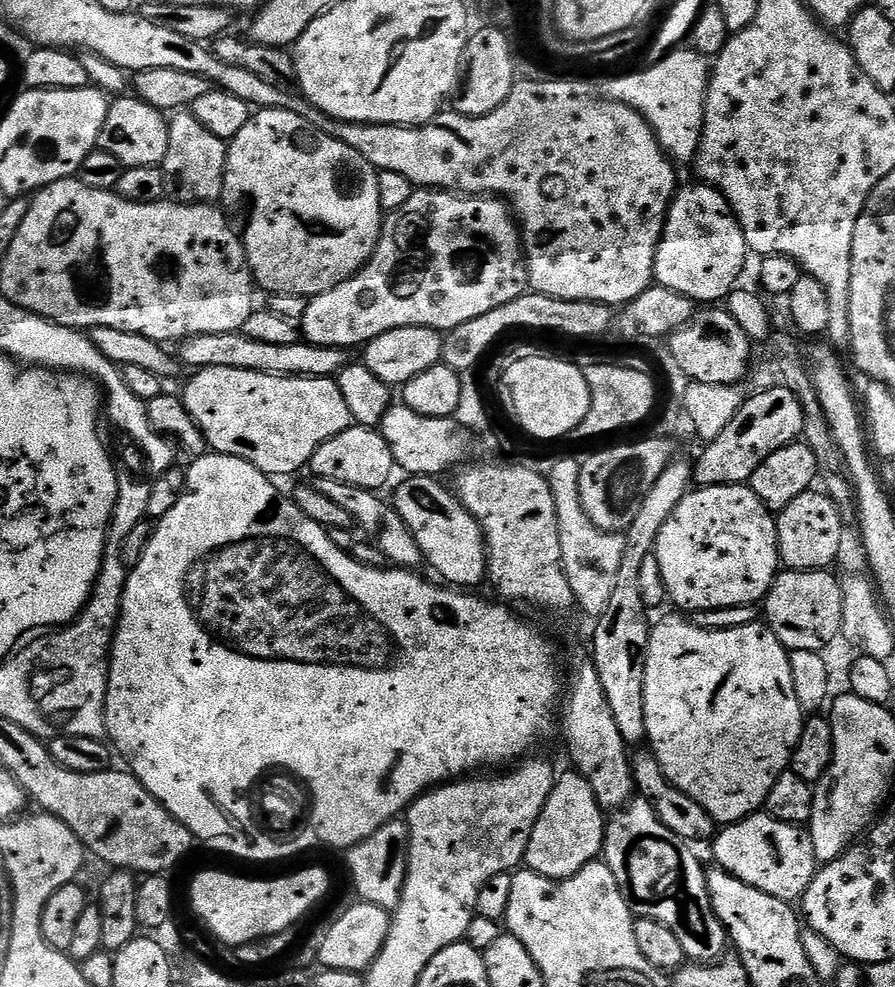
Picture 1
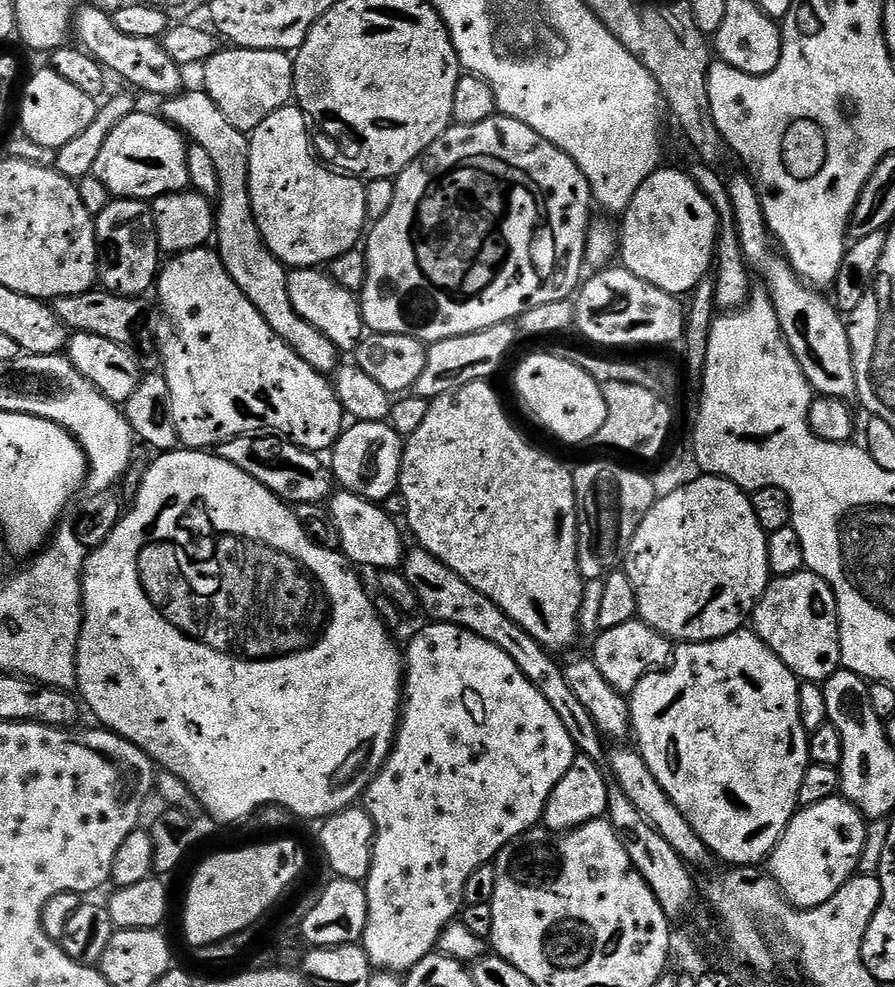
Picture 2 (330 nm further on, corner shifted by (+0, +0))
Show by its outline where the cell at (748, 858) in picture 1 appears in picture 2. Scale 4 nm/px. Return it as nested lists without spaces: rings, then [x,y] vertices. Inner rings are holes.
[[[843,795],[800,808],[786,826],[778,846],[766,861],[766,871],[793,908],[813,908],[830,902],[840,887],[857,875],[866,846],[869,821]]]

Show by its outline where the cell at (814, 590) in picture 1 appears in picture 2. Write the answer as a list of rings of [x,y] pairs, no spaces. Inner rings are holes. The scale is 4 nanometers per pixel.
[[[801,570],[789,576],[777,576],[769,583],[756,603],[756,611],[750,617],[756,635],[762,638],[786,662],[786,666],[797,678],[804,682],[823,682],[834,673],[841,671],[840,663],[840,615],[832,587],[818,574]]]

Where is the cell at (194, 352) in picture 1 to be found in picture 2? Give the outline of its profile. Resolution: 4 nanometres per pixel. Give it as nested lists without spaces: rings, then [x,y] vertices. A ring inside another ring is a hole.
[[[93,290],[58,298],[51,301],[51,305],[65,328],[72,332],[98,334],[98,338],[110,338],[110,342],[123,344],[132,353],[132,357],[139,360],[141,369],[149,373],[157,371],[161,359],[153,325],[148,325],[148,312],[144,309],[144,302],[135,296],[115,296],[112,292]]]

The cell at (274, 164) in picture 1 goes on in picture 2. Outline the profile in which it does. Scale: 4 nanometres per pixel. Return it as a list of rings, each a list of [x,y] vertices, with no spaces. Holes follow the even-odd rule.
[[[289,102],[253,130],[248,142],[254,218],[268,249],[289,269],[327,266],[338,254],[361,243],[369,223],[365,181],[321,163],[314,155],[308,128],[310,132],[308,117]]]

